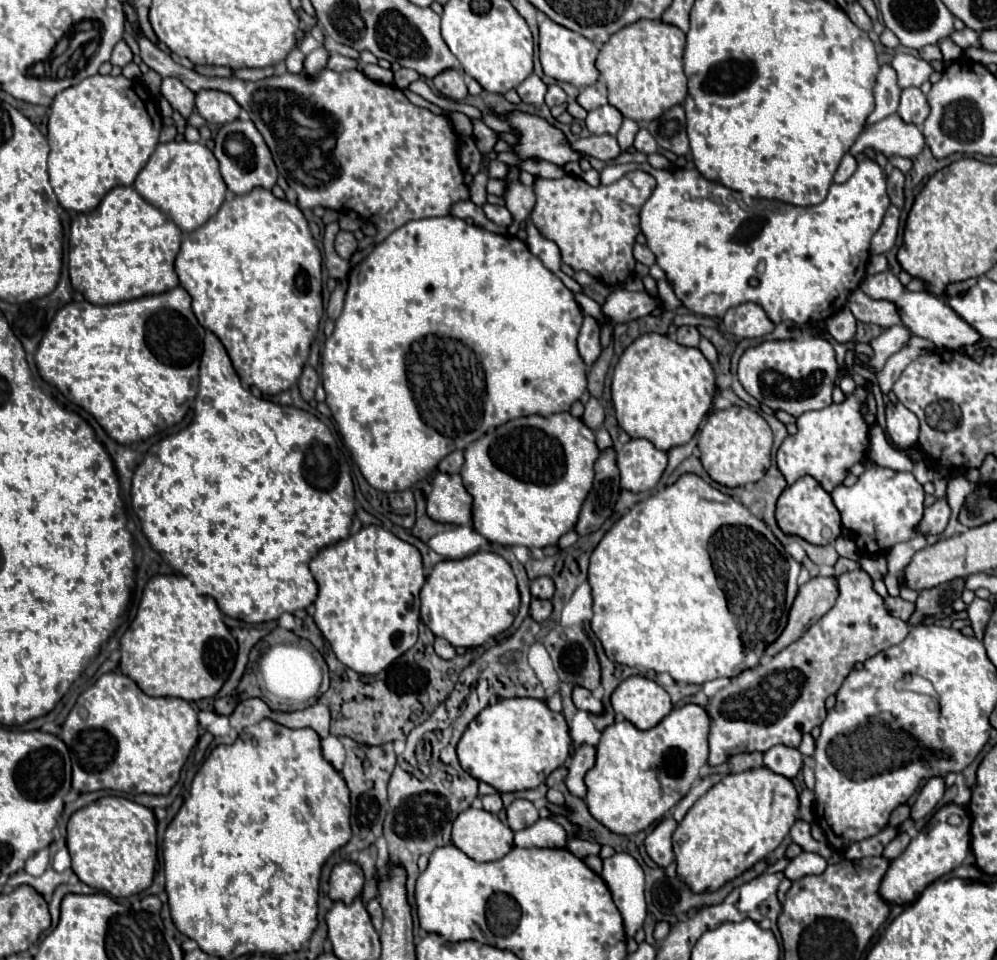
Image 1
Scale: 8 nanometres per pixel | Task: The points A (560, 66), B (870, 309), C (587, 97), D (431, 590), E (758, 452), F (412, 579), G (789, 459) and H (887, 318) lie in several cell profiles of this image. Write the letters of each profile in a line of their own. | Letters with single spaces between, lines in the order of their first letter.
A
B H
C
D
E
F
G

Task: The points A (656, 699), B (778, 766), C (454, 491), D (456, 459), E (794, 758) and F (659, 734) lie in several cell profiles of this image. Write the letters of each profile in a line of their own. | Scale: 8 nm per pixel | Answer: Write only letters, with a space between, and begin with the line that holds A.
A
B E
C
D
F

